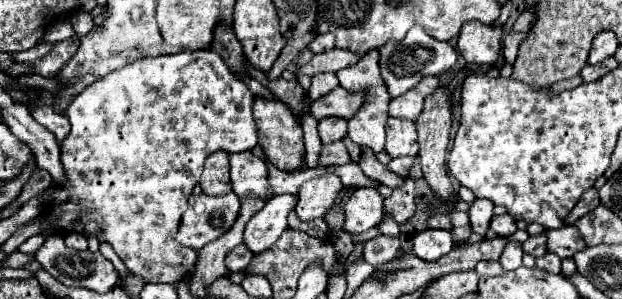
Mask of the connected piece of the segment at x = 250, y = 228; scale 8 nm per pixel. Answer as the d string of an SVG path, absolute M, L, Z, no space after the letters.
M277 194L273 196L245 226L243 244L253 252L265 252L287 230L287 216L295 208L297 196Z

